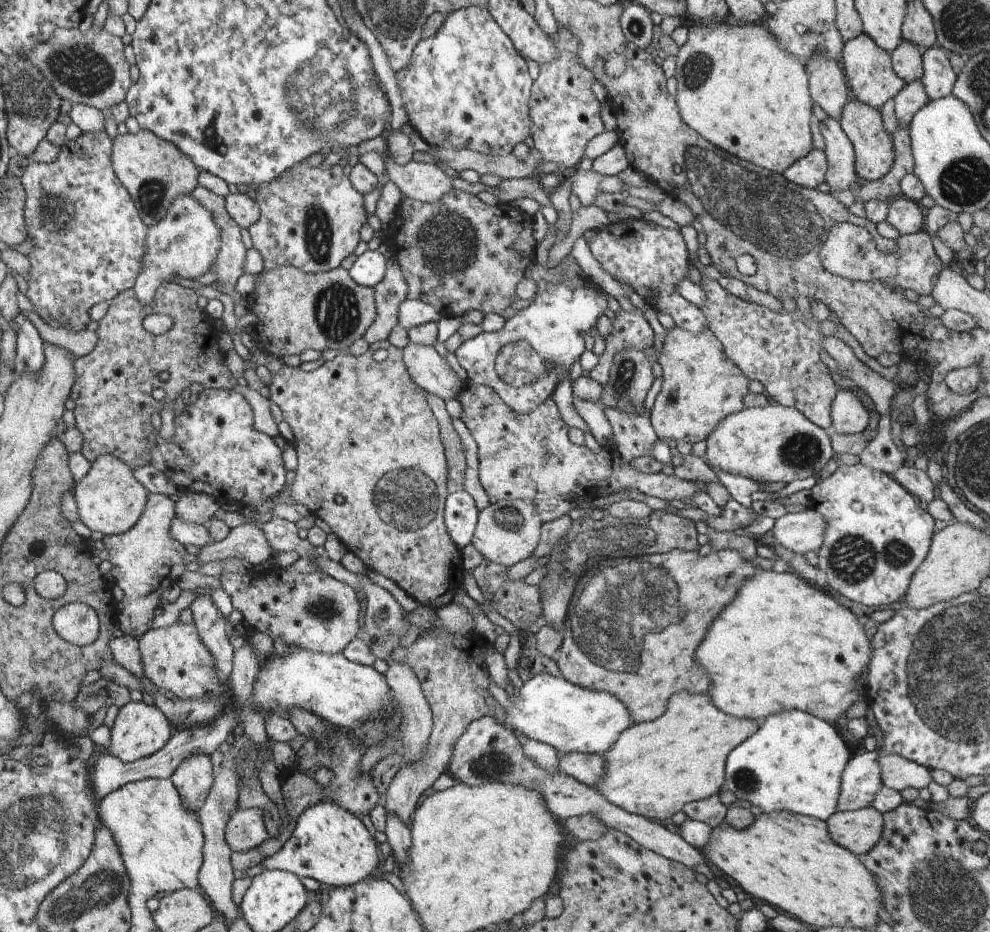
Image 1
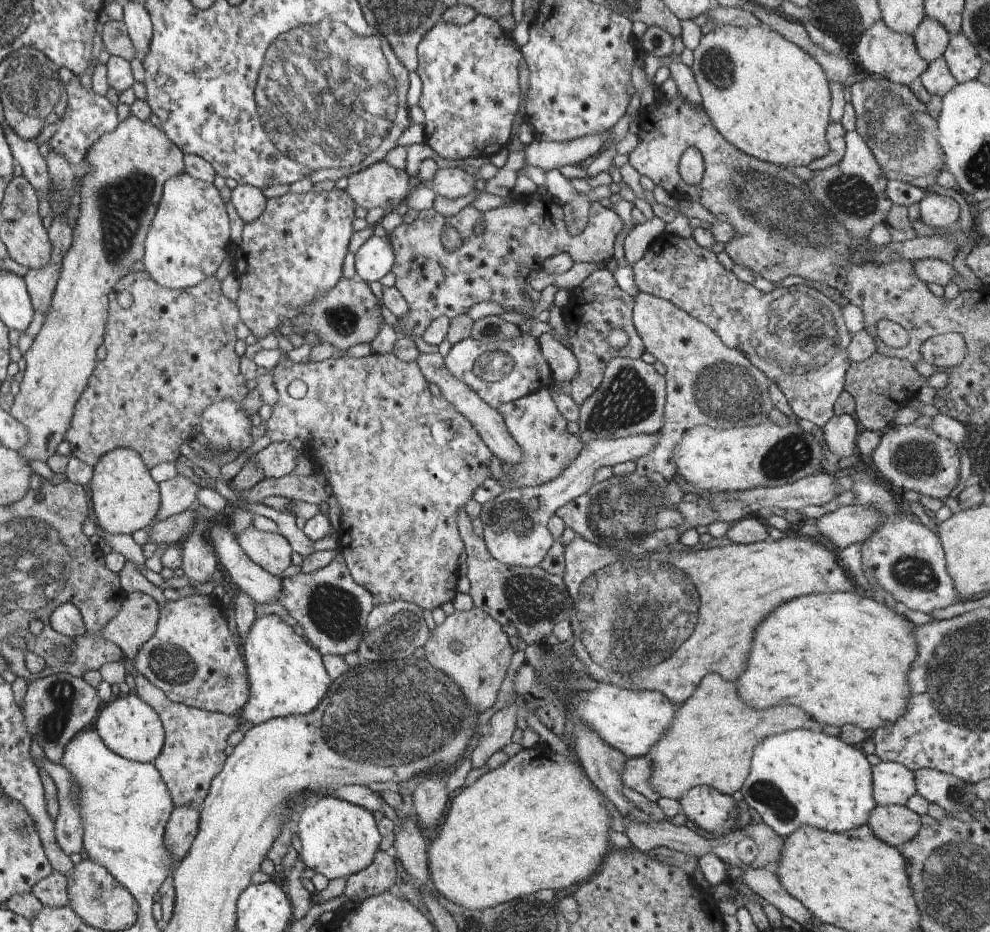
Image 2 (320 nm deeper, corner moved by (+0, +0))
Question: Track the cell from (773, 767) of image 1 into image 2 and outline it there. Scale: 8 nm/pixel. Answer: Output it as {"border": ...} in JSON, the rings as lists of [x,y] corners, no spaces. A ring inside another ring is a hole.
{"border":[[[798,728],[764,738],[754,748],[750,773],[742,784],[743,802],[760,814],[777,836],[785,839],[802,826],[840,833],[866,825],[870,812],[877,806],[873,798],[872,766],[860,747],[846,744],[824,732]]]}

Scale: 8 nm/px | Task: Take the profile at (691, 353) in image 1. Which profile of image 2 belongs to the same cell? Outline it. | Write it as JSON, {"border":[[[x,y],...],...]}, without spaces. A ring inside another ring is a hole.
{"border":[[[639,293],[635,298],[633,322],[646,351],[666,367],[667,390],[658,444],[650,454],[636,459],[635,472],[642,476],[658,472],[669,483],[677,473],[672,452],[689,429],[700,425],[724,429],[750,428],[769,420],[769,410],[773,408],[768,394],[770,380],[748,357],[726,346],[702,320],[690,316],[668,300]]]}

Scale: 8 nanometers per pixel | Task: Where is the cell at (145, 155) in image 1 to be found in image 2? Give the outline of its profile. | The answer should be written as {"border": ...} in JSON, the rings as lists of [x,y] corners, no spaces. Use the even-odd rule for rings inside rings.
{"border":[[[132,115],[119,123],[114,132],[102,136],[89,149],[85,160],[90,164],[90,172],[82,177],[82,206],[76,228],[73,228],[73,244],[63,260],[60,282],[50,310],[45,315],[44,326],[24,355],[26,367],[19,381],[20,390],[9,412],[30,432],[28,444],[19,451],[28,464],[34,460],[51,463],[52,454],[72,426],[70,418],[76,411],[77,401],[97,369],[98,348],[104,343],[106,320],[109,320],[110,292],[113,292],[118,280],[131,272],[132,264],[142,261],[142,256],[145,256],[145,237],[162,198],[164,184],[166,180],[180,176],[185,164],[182,162],[182,149],[162,130]]]}

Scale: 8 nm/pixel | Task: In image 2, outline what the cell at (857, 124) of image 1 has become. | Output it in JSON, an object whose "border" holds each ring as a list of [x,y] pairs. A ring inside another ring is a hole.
{"border":[[[884,78],[858,80],[847,91],[848,102],[856,109],[856,131],[867,143],[886,179],[895,179],[927,190],[945,171],[943,150],[938,143],[938,124],[909,86]]]}

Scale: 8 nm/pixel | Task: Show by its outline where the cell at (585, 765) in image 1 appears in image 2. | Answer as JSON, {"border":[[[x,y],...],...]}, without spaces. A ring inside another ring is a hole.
{"border":[[[648,755],[637,758],[631,757],[624,764],[622,784],[624,784],[626,790],[630,788],[652,803],[655,803],[655,801],[660,799],[660,796],[650,786],[650,772],[652,772],[652,762],[650,762]]]}

